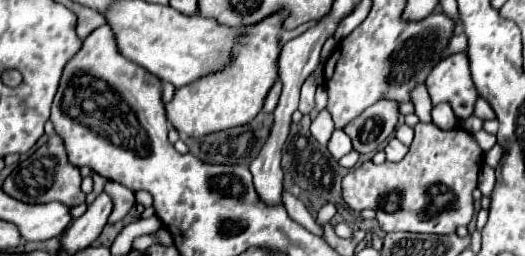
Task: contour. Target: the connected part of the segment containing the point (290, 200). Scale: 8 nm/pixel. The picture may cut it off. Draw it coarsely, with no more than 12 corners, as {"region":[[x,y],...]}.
{"region":[[285,189],[283,206],[292,220],[324,238],[305,204]]}

